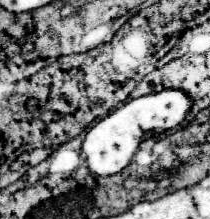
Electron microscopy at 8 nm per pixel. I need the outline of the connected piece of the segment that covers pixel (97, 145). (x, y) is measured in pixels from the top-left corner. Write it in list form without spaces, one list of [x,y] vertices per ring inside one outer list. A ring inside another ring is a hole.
[[[164,90],[158,94],[148,94],[136,100],[128,100],[122,108],[114,110],[106,118],[98,120],[82,142],[82,154],[86,158],[88,170],[96,176],[112,176],[126,168],[138,150],[138,144],[150,136],[162,134],[178,126],[192,106],[192,96],[182,90]]]

